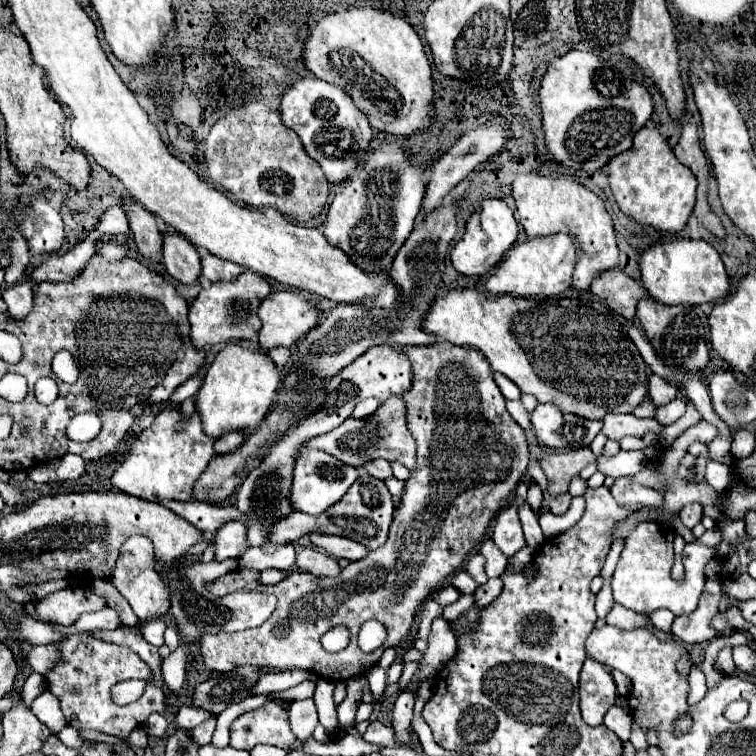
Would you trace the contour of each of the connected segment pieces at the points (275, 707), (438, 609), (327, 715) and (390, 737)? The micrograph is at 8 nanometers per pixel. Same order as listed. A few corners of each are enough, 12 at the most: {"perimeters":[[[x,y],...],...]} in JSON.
{"perimeters":[[[276,702],[244,712],[230,726],[230,746],[252,750],[294,740]],[[428,598],[420,612],[418,638],[426,640],[430,624],[444,606]],[[316,682],[314,702],[320,724],[326,730],[338,728],[336,704],[336,684]],[[372,720],[362,738],[386,748],[402,748],[394,728]]]}

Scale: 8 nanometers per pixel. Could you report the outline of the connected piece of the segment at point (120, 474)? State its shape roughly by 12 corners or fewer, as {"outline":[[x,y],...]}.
{"outline":[[166,408],[112,476],[120,492],[186,502],[216,456],[198,412]]}

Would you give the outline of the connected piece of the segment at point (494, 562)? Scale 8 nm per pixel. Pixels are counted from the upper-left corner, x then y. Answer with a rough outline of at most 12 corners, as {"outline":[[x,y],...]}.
{"outline":[[492,540],[480,546],[486,558],[486,576],[496,578],[506,570],[508,558]]}

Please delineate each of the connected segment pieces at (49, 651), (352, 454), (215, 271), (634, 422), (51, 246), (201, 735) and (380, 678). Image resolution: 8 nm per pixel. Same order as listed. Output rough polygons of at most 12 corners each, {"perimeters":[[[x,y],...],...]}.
{"perimeters":[[[52,644],[34,646],[28,664],[34,672],[46,674],[58,652]],[[400,394],[308,440],[348,466],[416,464]],[[202,254],[202,276],[210,282],[234,280],[244,270],[234,262]],[[606,414],[602,432],[612,440],[628,434],[660,434],[654,418]],[[34,196],[20,232],[32,254],[66,244],[62,216]],[[216,718],[192,728],[190,734],[200,746],[210,744]],[[376,666],[366,674],[374,702],[386,688],[386,670]]]}

